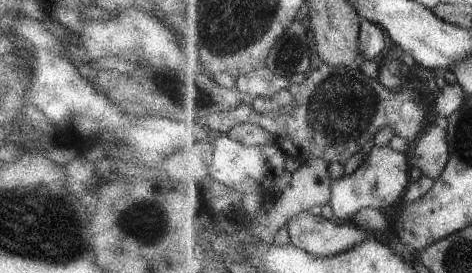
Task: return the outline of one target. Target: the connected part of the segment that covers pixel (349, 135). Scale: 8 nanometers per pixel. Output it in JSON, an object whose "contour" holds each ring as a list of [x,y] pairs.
{"contour":[[[324,64],[315,70],[312,70],[301,84],[294,84],[291,89],[296,95],[296,111],[292,115],[268,115],[260,113],[254,109],[252,104],[247,105],[250,117],[247,121],[252,124],[262,126],[274,135],[276,142],[290,157],[305,162],[306,158],[318,157],[325,159],[330,164],[338,163],[346,165],[348,161],[360,153],[384,127],[392,127],[395,133],[400,137],[404,137],[409,142],[416,142],[417,139],[426,131],[426,115],[433,112],[426,109],[426,104],[422,103],[422,93],[409,87],[403,86],[397,91],[382,85],[378,78],[370,78],[364,74],[359,67],[338,67]]]}

